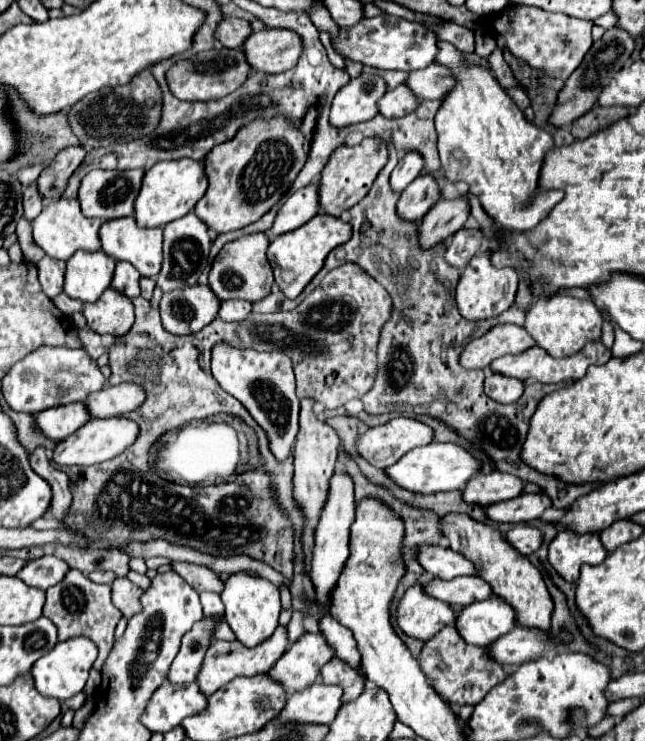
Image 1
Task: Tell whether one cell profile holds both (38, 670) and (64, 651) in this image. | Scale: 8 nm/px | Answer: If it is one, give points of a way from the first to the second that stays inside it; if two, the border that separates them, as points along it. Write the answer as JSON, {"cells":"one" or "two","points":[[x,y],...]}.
{"cells":"one","points":[[49,672]]}

